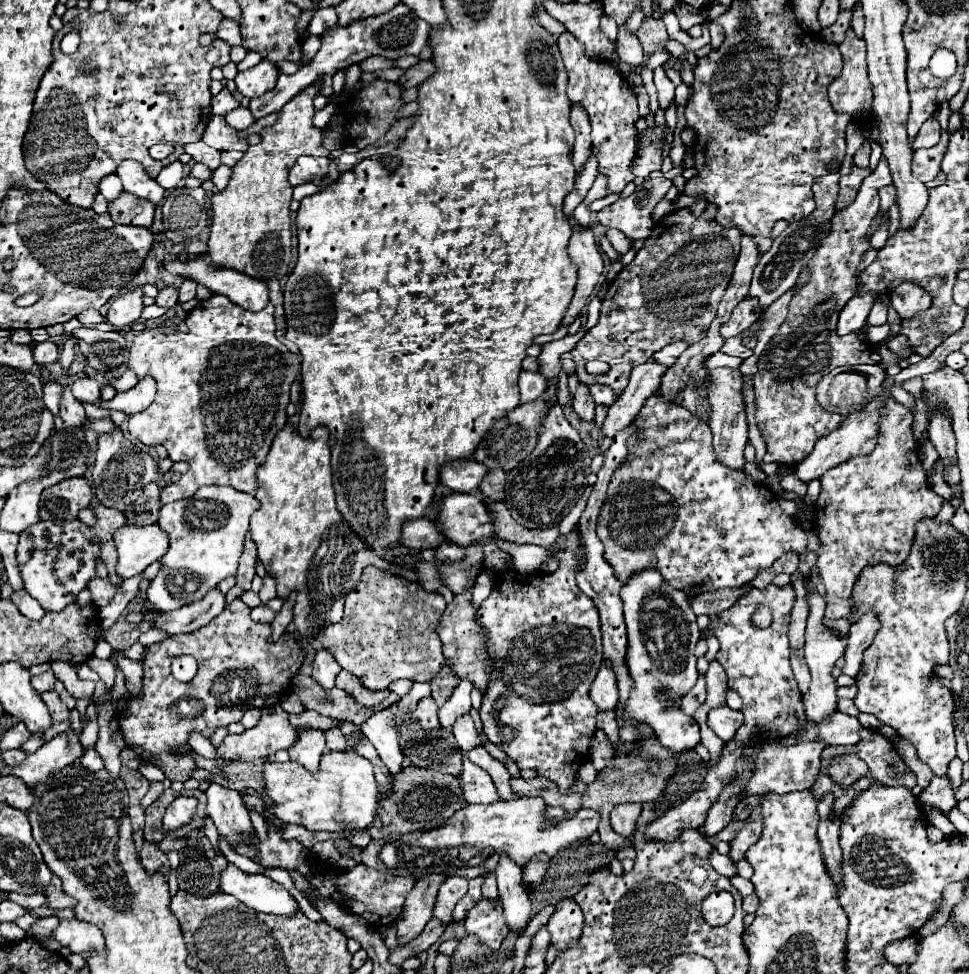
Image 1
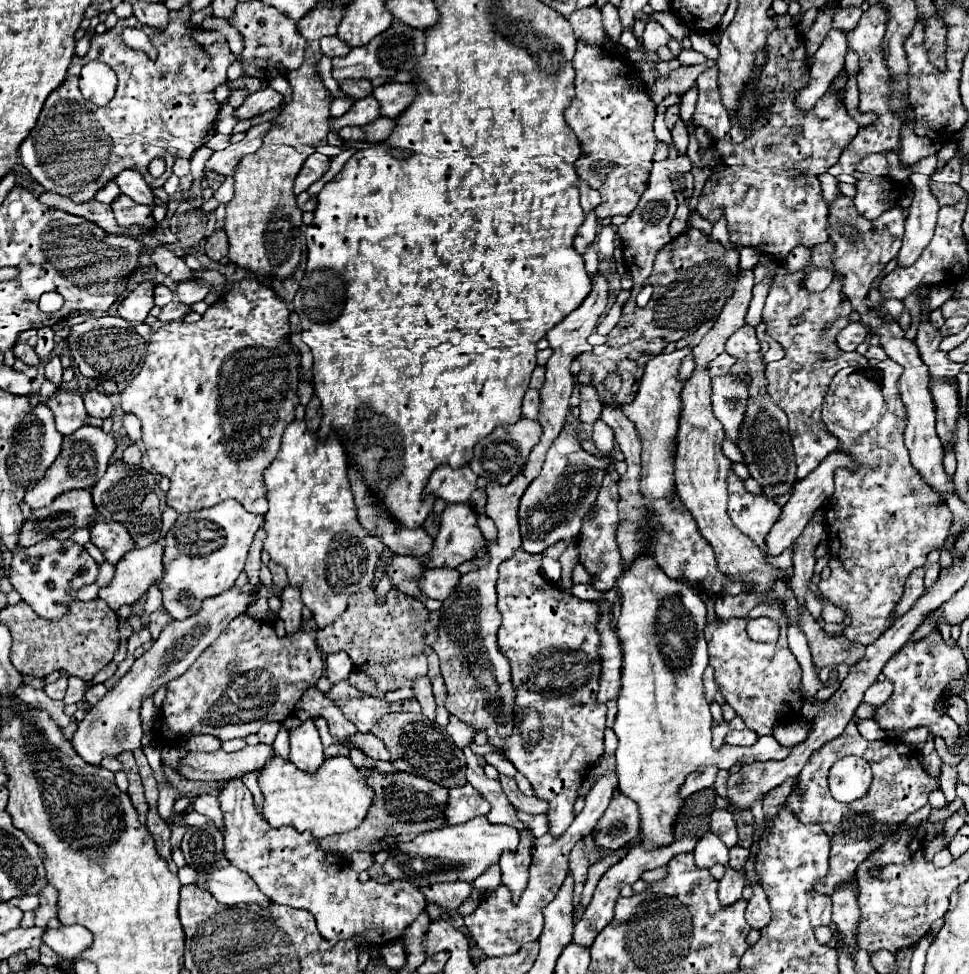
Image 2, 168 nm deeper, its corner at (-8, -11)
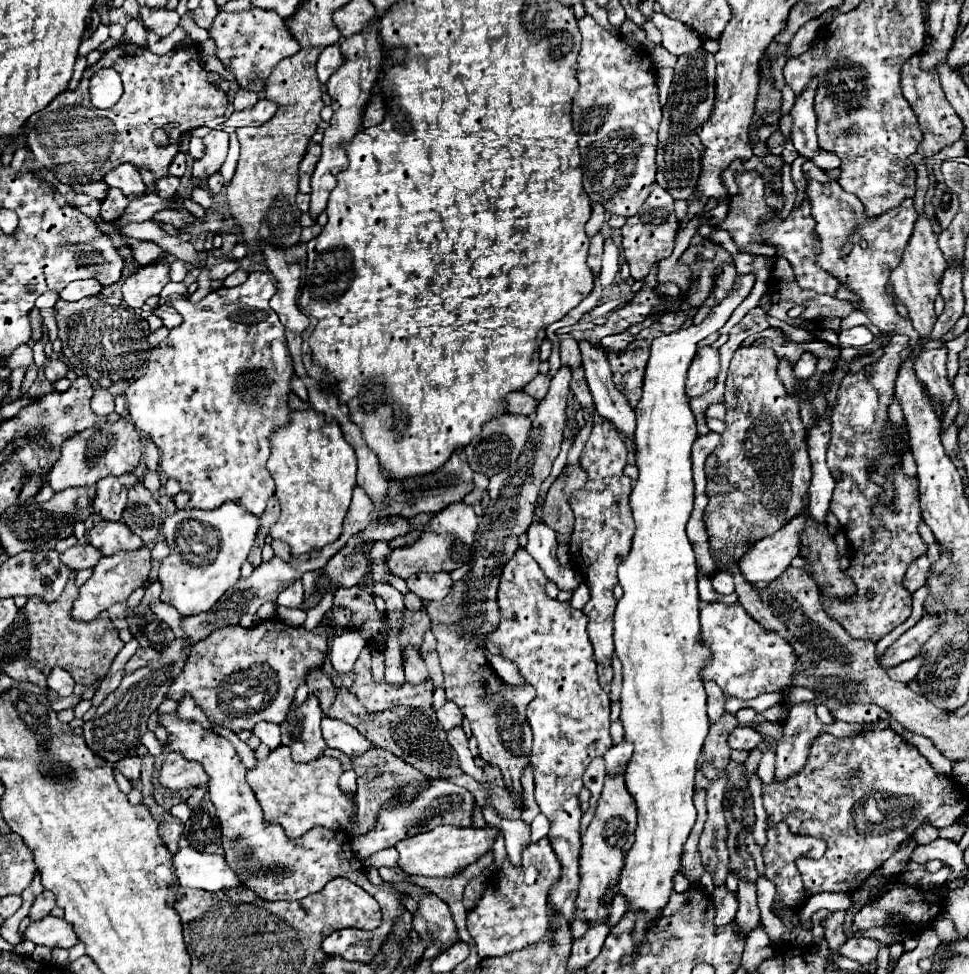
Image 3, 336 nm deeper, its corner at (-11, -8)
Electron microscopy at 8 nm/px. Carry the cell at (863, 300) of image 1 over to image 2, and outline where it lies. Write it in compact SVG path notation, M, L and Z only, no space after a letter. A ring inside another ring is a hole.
M856 321L856 323L850 323L846 329L842 329L836 341L842 351L854 351L856 345L866 339L866 335L868 335L868 327L864 327L864 323Z

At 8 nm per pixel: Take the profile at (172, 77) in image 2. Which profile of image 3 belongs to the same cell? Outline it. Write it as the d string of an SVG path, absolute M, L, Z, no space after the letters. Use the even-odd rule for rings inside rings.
M191 46L187 50L175 48L167 56L155 56L147 48L139 48L135 56L127 56L127 54L119 56L119 52L121 50L113 48L113 50L105 52L101 56L101 60L95 64L95 68L111 66L123 78L123 96L111 110L99 110L89 102L89 78L83 76L77 90L73 90L73 92L65 90L49 106L45 106L41 112L33 114L27 120L29 150L33 152L37 162L41 162L47 170L55 172L57 178L65 184L83 182L85 178L87 178L87 182L99 182L99 180L103 180L103 176L107 172L111 172L113 168L117 168L123 162L131 162L133 166L147 166L155 174L155 178L167 176L169 164L175 158L175 154L179 152L181 134L185 134L197 126L203 126L205 120L225 114L227 96L225 96L225 92L221 92L219 88L215 88L213 84L207 82L209 72L201 66L197 46ZM157 128L163 128L169 134L167 146L159 146L153 140L153 132Z

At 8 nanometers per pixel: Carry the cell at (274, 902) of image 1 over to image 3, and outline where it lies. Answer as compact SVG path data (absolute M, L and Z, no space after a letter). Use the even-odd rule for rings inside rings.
M187 846L179 848L171 860L179 884L183 888L201 888L207 892L219 892L225 888L243 888L233 870L225 864L223 856L205 854Z

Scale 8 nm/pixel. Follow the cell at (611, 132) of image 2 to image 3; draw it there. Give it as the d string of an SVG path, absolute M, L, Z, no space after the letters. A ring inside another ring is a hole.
M591 16L579 20L583 34L581 52L577 58L579 90L573 98L573 128L579 136L583 188L591 202L603 204L611 214L635 216L641 204L647 200L655 184L655 152L657 152L657 128L661 122L659 88L655 84L655 66L647 52L629 46L617 28L603 28Z

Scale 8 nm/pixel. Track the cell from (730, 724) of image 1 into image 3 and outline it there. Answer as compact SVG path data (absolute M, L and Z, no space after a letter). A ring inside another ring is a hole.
M737 726L729 734L729 748L733 748L733 750L753 750L753 748L757 748L761 744L761 740L763 738L761 738L761 734L755 728Z

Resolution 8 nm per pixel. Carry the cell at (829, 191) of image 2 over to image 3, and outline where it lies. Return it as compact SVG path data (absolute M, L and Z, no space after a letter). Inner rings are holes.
M821 152L819 156L813 158L813 162L815 162L821 170L833 170L833 168L839 168L839 166L841 166L841 160L839 160L835 154L831 154L831 152Z

